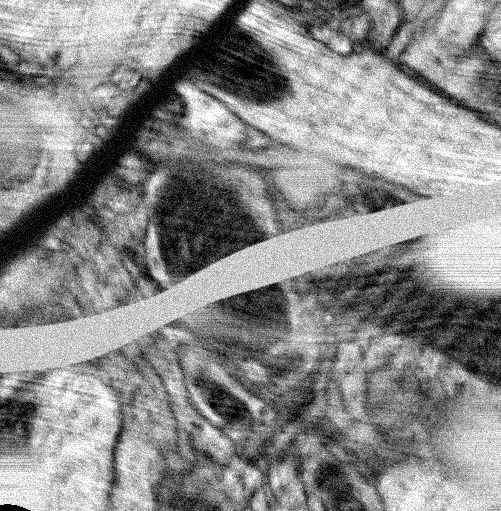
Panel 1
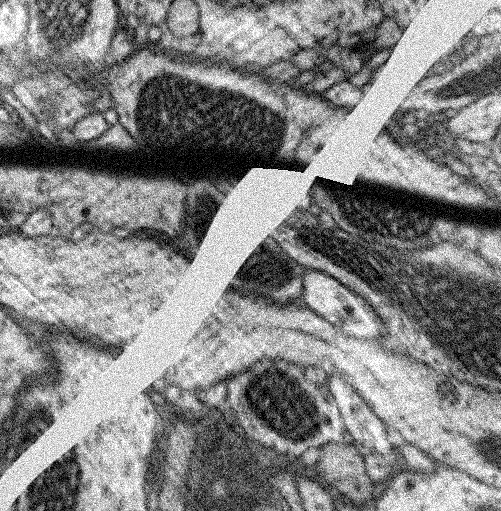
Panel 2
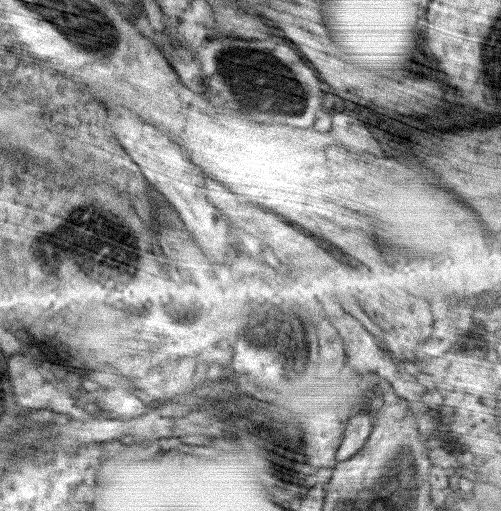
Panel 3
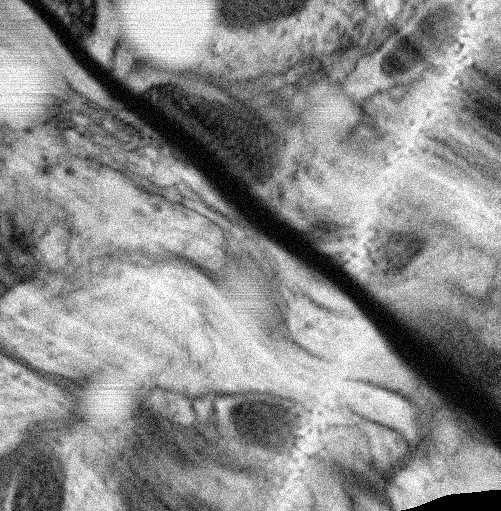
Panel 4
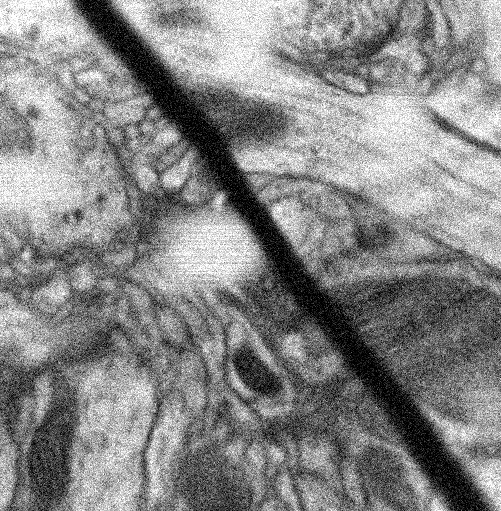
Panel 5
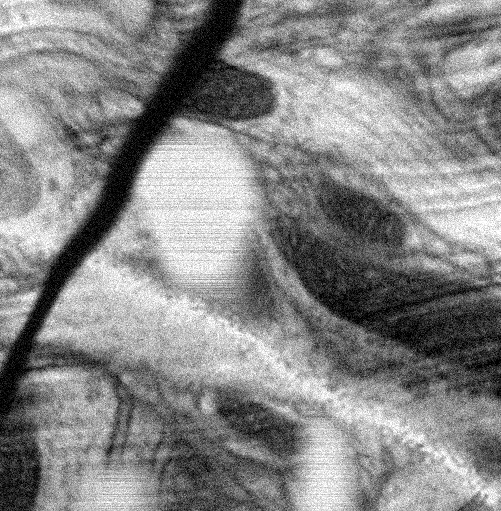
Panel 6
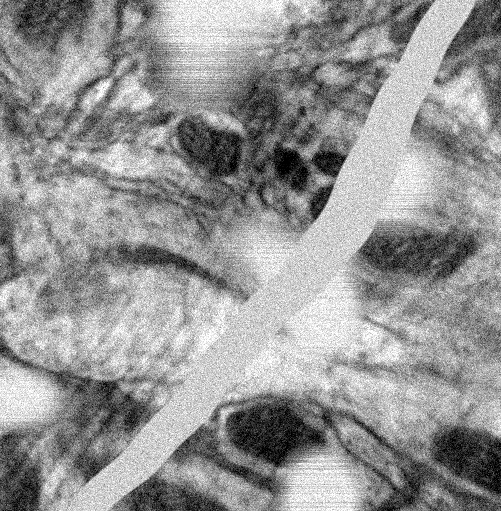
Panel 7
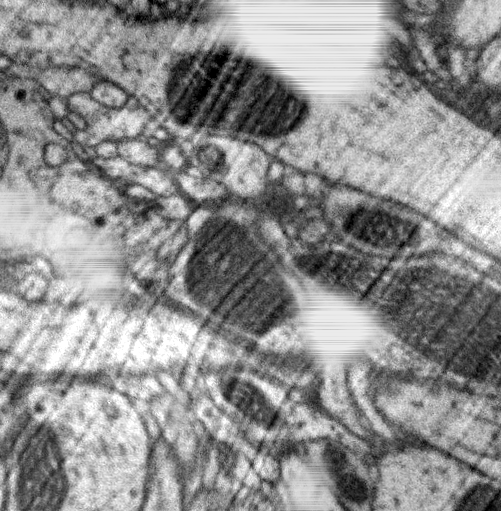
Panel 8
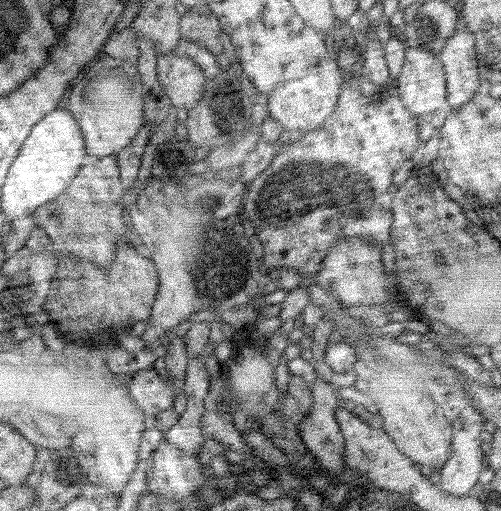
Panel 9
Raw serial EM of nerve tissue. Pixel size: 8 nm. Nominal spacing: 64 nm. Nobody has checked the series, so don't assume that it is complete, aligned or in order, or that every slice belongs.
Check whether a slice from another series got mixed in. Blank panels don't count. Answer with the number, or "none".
9

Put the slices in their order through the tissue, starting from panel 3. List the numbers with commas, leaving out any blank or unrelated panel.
3, 7, 4, 2, 6, 8, 1, 5

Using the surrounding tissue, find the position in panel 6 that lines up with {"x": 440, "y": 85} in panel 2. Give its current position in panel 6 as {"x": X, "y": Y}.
{"x": 406, "y": 28}

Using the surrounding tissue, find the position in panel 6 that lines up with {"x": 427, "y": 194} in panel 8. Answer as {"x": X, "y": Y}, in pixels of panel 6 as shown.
{"x": 402, "y": 191}

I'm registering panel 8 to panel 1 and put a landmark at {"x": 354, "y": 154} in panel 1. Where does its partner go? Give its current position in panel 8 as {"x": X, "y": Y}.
{"x": 360, "y": 177}

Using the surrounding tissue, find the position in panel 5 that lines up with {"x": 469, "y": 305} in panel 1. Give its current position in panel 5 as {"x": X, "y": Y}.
{"x": 456, "y": 339}

